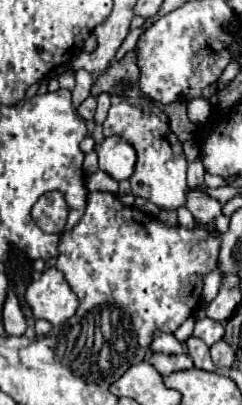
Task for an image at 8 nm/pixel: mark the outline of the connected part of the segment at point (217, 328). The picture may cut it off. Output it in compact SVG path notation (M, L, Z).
M206 317L202 321L196 321L196 329L194 329L192 337L200 337L206 345L212 345L224 337L224 327L222 327L222 323Z

